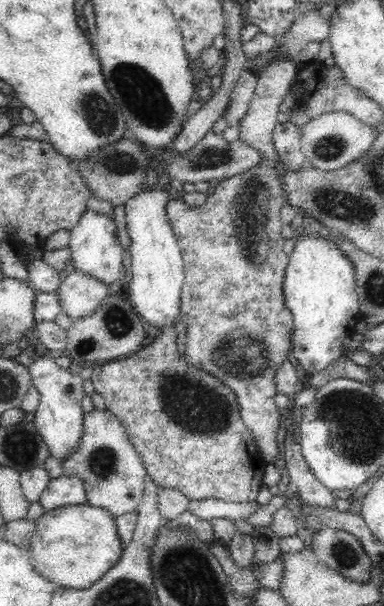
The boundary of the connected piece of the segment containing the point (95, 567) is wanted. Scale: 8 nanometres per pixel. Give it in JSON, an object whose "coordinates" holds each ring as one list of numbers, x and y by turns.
{"coordinates":[[88,503,44,512,35,521,35,532,28,547,31,551,30,562,38,574,56,587,77,590,92,587,118,563,123,552,124,546,116,530,112,515]]}

